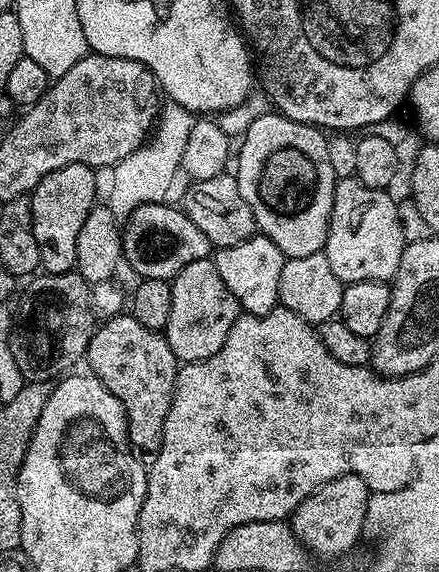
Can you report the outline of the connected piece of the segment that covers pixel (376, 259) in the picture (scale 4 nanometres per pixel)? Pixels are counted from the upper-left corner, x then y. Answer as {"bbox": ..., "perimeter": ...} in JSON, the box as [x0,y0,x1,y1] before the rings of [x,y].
{"bbox":[324,177,408,284],"perimeter":[[[357,177],[339,178],[334,183],[334,203],[324,253],[332,272],[343,284],[360,280],[389,283],[400,268],[400,256],[408,241],[402,231],[398,206],[386,190],[368,188]]]}

